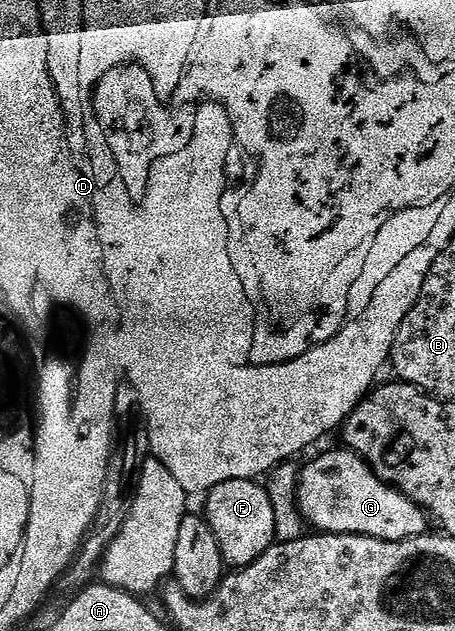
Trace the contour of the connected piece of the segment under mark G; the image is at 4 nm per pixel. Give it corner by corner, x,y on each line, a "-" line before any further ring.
346,447
325,455
322,495
318,495
316,484
302,481
298,484
296,502
305,524
321,534
370,536
373,539
399,543
418,538
430,526
421,507
416,506
389,483
383,482
360,456

